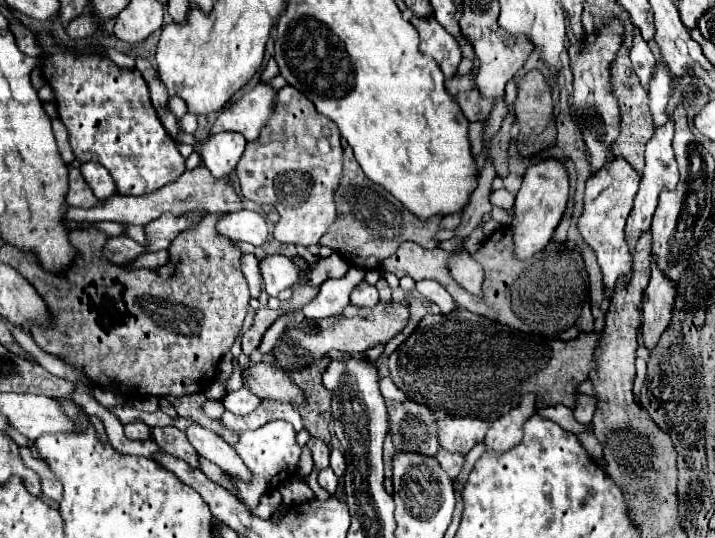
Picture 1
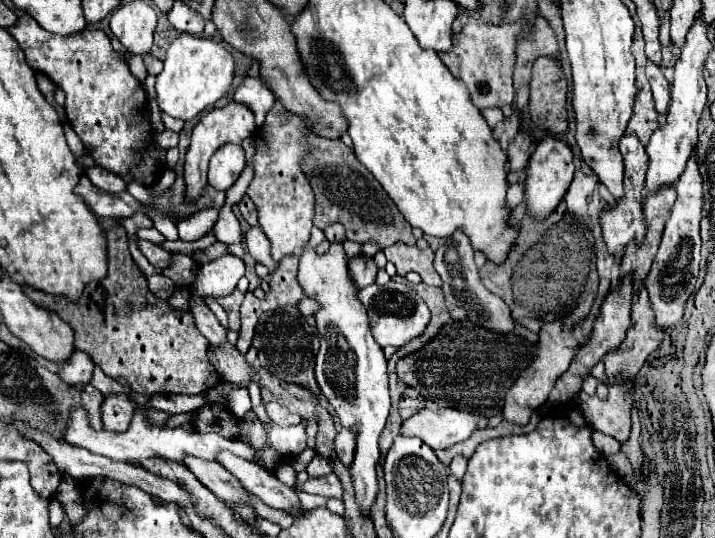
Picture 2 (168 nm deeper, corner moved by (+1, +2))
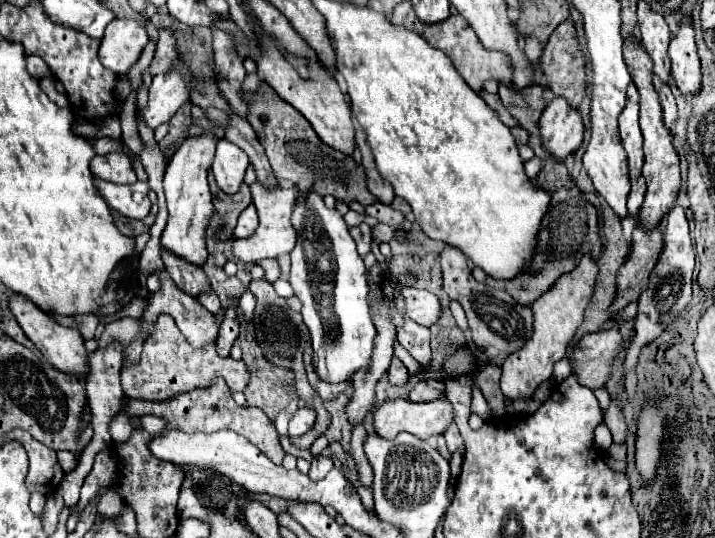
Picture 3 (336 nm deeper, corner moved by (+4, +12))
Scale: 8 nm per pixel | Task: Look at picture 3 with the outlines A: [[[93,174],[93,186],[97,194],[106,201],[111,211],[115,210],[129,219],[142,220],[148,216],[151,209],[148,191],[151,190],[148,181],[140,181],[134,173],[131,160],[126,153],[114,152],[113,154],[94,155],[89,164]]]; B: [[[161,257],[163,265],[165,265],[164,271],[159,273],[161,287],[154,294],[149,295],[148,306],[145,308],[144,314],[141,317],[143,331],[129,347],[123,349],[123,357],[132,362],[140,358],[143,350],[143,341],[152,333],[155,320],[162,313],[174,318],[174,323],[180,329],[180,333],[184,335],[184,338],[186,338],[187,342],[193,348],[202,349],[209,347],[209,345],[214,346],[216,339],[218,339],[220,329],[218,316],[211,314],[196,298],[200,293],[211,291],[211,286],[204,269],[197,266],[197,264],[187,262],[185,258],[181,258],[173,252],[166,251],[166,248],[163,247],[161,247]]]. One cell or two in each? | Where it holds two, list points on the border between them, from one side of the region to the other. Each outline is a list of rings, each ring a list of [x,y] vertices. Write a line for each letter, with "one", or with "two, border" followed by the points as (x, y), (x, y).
A: two, border (93, 177), (118, 184), (133, 183), (137, 180)
B: two, border (164, 270), (177, 287), (195, 298)

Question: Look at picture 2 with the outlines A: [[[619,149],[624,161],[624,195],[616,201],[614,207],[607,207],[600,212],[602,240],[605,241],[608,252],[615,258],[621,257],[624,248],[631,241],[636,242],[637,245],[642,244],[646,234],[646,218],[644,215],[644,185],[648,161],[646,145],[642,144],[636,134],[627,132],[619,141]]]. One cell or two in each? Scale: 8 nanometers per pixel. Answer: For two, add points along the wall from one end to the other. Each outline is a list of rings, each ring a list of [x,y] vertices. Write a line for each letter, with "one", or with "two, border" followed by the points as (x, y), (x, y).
A: one

